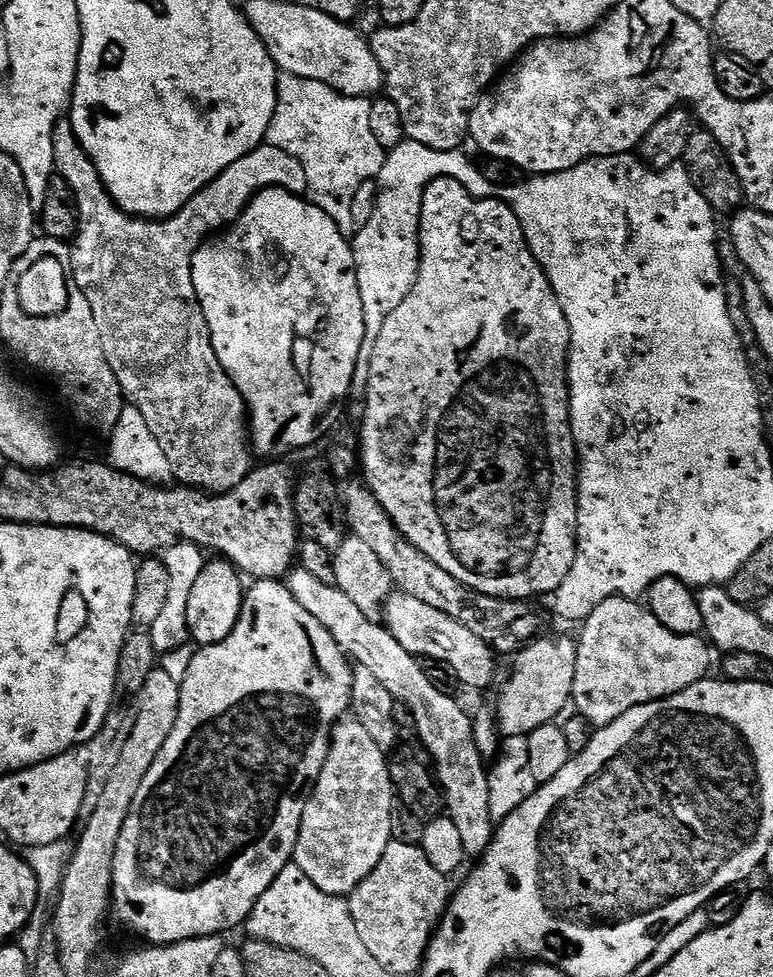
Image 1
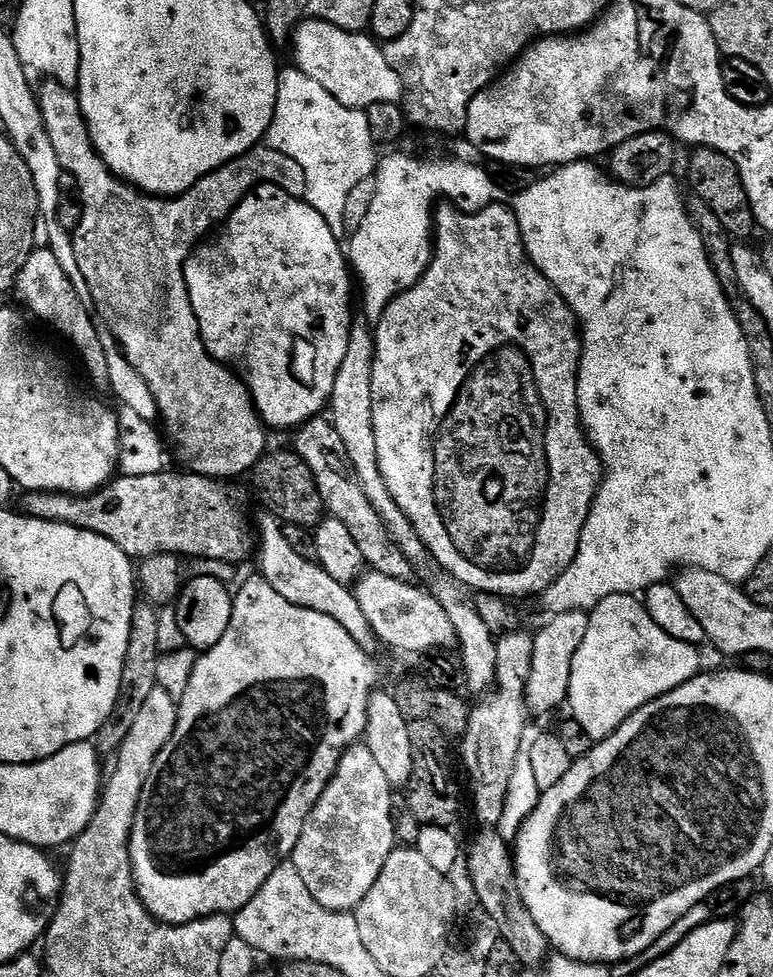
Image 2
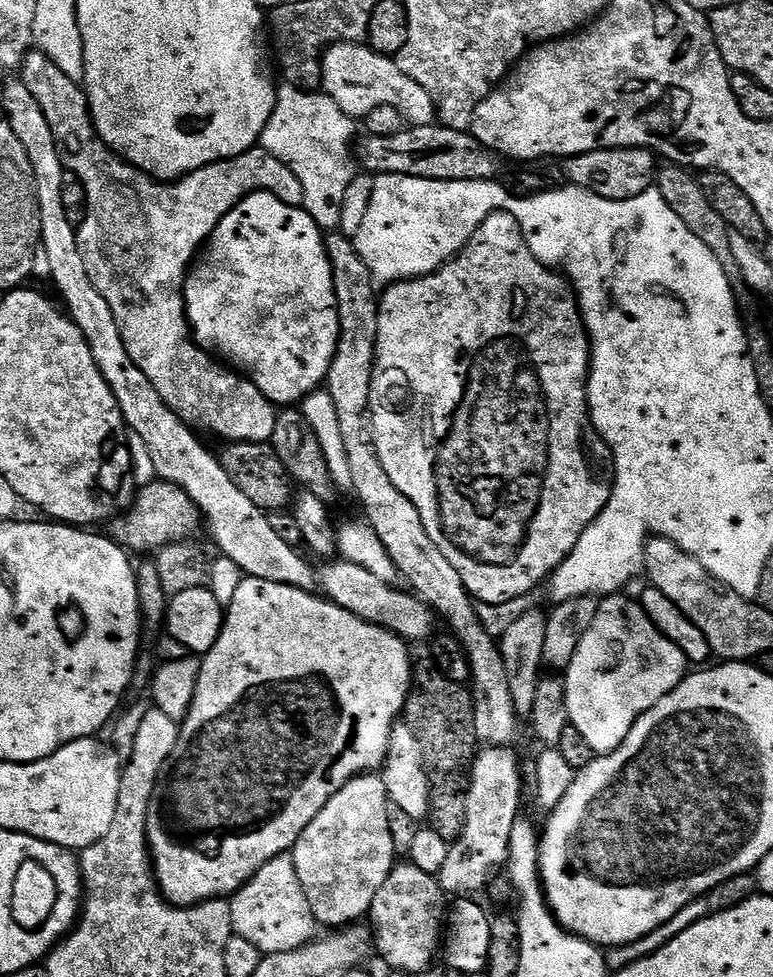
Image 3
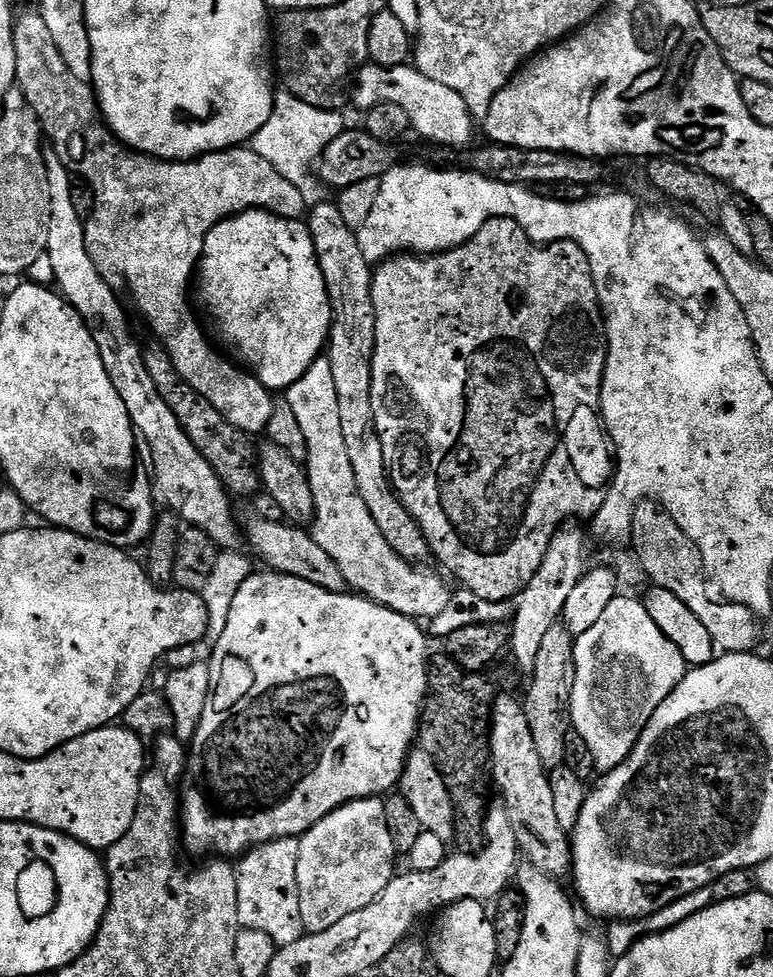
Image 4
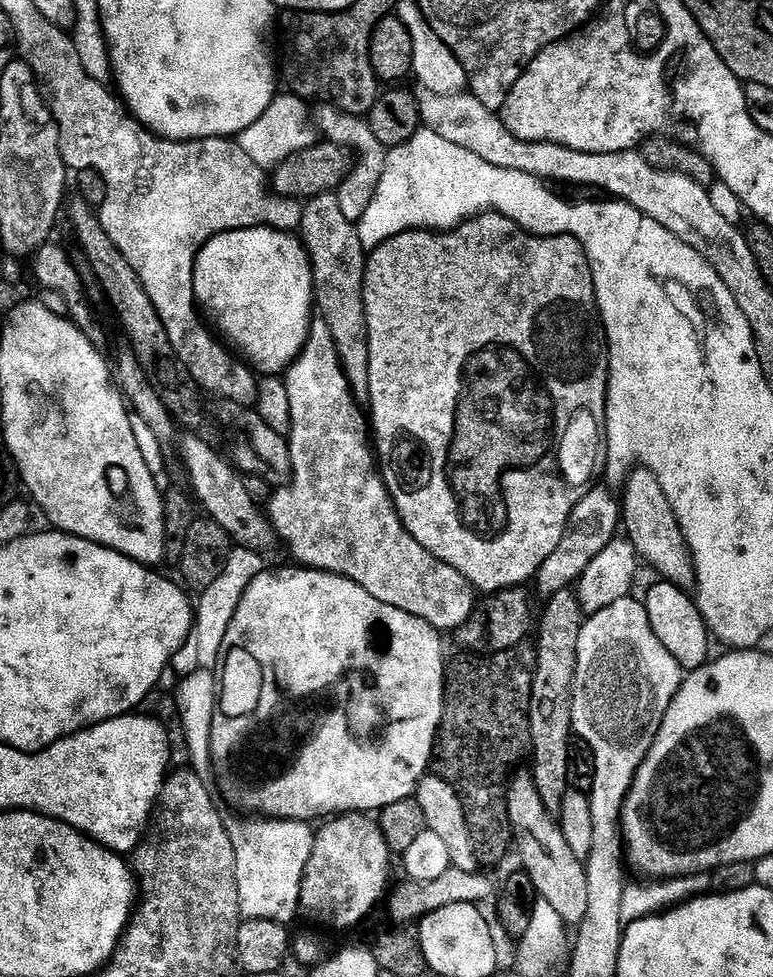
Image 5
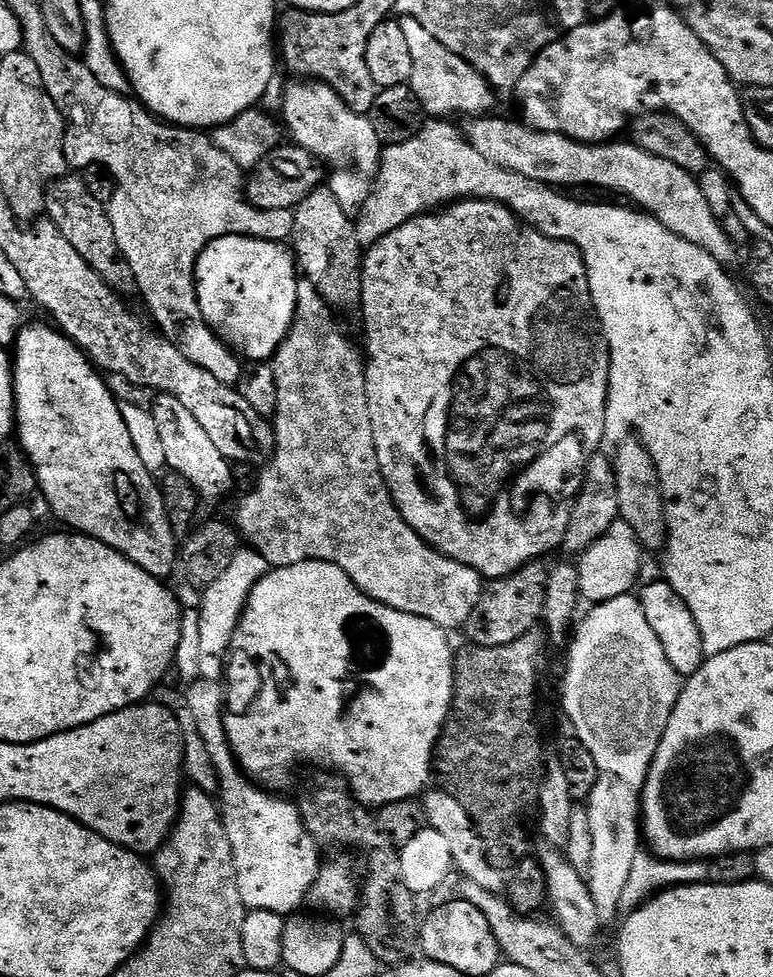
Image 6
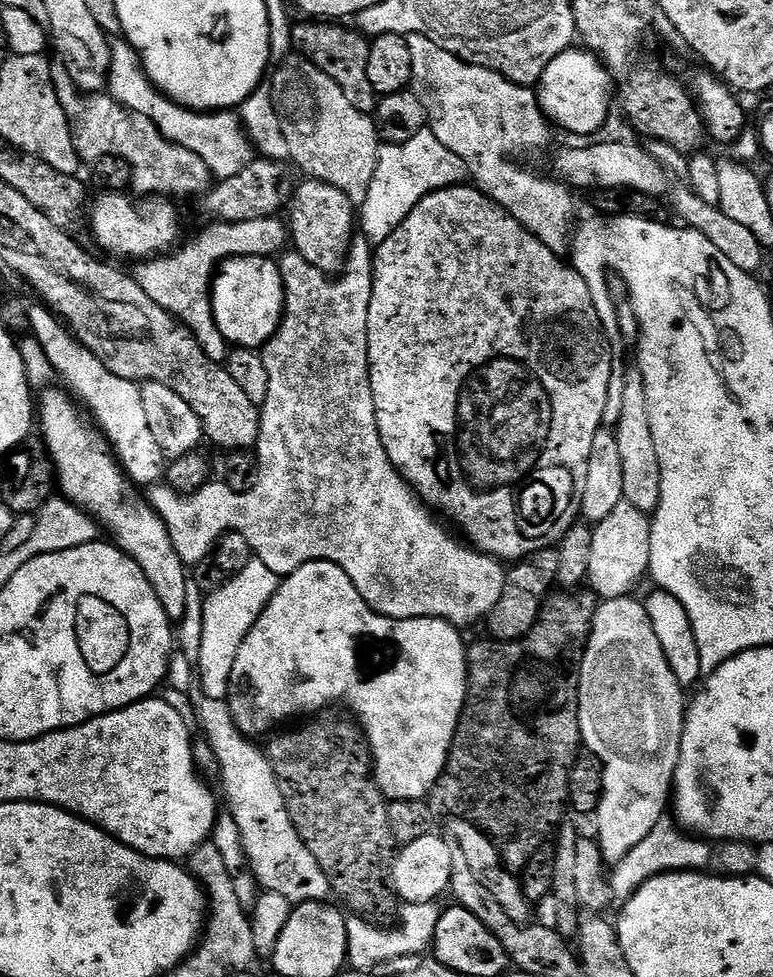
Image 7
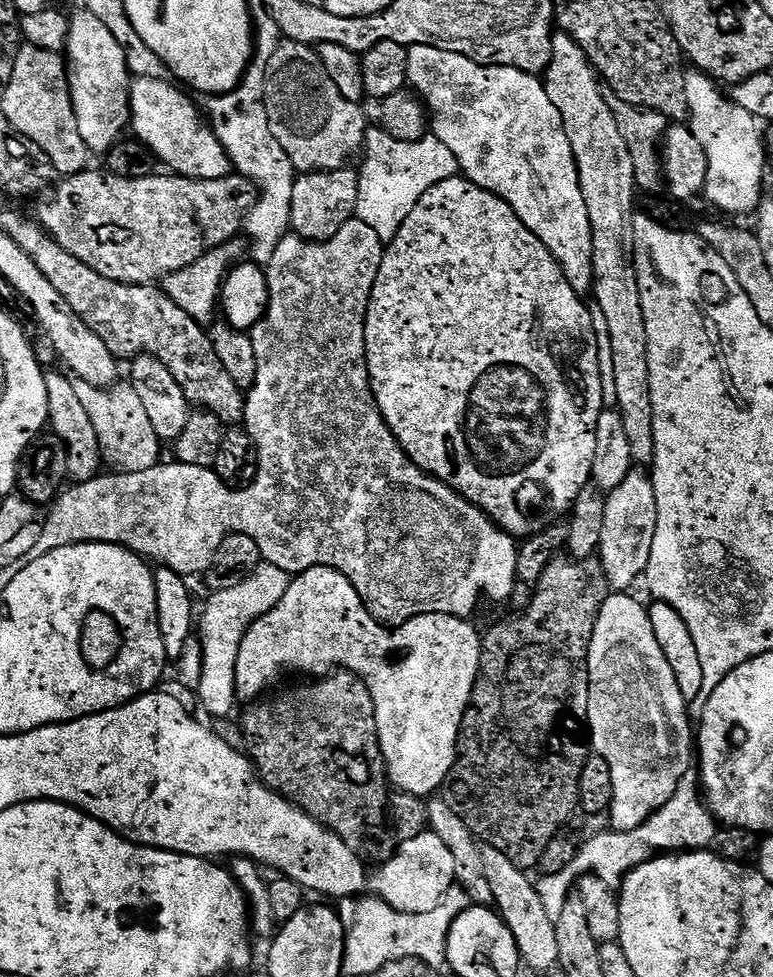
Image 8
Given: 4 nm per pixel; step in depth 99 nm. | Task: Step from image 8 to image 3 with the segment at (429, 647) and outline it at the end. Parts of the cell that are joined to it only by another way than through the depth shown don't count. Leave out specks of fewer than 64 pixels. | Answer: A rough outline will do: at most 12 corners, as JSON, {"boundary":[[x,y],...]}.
{"boundary":[[244,576],[148,809],[235,896],[383,769],[409,645]]}

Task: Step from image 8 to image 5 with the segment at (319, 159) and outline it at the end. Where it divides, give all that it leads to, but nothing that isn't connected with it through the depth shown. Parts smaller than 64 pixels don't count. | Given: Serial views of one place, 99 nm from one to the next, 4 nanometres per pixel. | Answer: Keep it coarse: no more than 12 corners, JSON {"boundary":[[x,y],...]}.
{"boundary":[[327,106],[318,128],[359,156],[336,192],[357,224],[382,182],[389,149],[365,119]]}

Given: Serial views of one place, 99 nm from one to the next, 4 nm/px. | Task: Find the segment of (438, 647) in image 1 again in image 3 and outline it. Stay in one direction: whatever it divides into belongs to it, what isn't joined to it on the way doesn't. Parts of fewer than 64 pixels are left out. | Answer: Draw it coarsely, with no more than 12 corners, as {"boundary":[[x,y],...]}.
{"boundary":[[343,558],[318,572],[318,588],[339,608],[424,639],[435,615]]}

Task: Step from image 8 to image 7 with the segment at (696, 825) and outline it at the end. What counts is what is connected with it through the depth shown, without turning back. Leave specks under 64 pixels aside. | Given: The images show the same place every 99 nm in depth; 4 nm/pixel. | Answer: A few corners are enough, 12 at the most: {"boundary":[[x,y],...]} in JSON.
{"boundary":[[660,820],[610,872],[629,900],[663,872],[707,869],[713,845]]}

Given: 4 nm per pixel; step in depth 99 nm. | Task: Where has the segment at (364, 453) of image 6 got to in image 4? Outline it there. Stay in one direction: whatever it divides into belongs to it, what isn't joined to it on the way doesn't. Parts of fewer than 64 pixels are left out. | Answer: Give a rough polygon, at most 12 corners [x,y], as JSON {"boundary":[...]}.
{"boundary":[[334,374],[287,388],[308,447],[312,540],[345,585],[424,621],[445,577],[382,538],[350,466]]}

